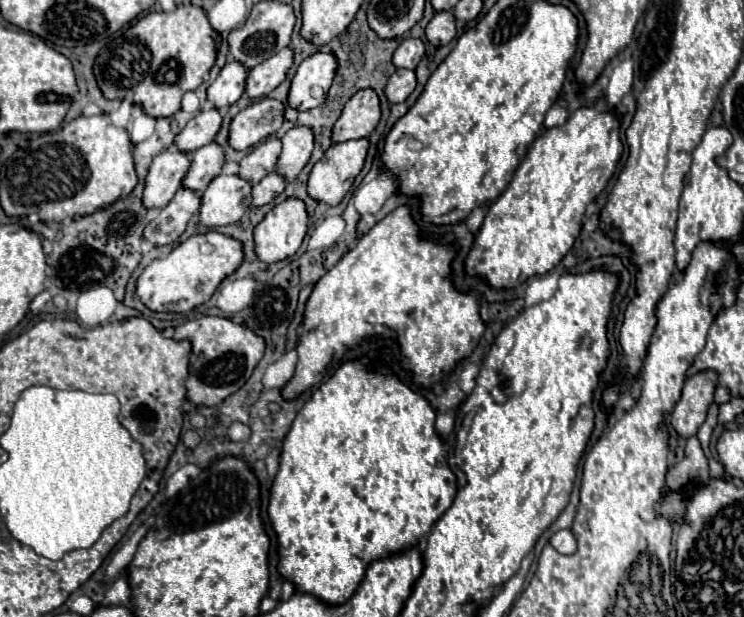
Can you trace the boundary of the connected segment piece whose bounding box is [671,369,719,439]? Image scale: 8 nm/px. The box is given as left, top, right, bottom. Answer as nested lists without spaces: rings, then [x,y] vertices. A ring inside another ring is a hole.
[[[713,369],[701,371],[687,379],[683,395],[671,413],[671,425],[681,437],[689,439],[701,427],[707,417],[707,409],[713,403],[717,383],[717,373]]]

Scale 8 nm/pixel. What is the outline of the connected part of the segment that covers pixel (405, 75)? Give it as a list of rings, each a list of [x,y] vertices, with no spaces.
[[[397,69],[385,87],[387,99],[391,103],[403,103],[415,89],[417,85],[417,75],[413,69]]]

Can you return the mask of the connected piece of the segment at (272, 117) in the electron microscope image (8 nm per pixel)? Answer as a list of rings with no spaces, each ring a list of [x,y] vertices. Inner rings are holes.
[[[265,97],[239,111],[229,129],[229,143],[235,149],[253,147],[267,135],[273,135],[283,125],[285,105],[279,99]]]

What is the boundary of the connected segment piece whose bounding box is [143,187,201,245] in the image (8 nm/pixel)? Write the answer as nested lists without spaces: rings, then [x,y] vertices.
[[[181,187],[175,197],[161,209],[161,213],[145,227],[143,235],[155,245],[167,245],[179,239],[193,215],[201,209],[201,197],[197,191]]]

